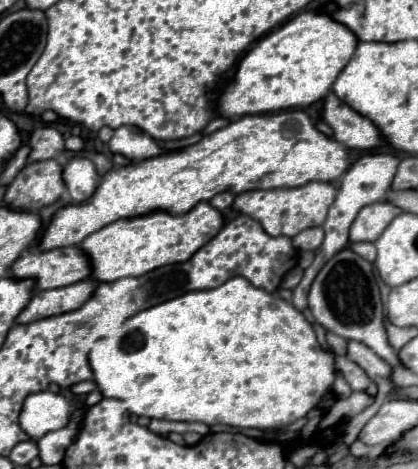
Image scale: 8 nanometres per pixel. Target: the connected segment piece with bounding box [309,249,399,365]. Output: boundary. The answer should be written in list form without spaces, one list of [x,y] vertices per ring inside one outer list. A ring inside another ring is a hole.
[[[349,249],[339,251],[333,259],[329,259],[319,275],[315,277],[309,291],[309,309],[317,323],[321,323],[327,331],[341,335],[345,339],[355,339],[373,349],[381,359],[391,365],[397,365],[397,355],[389,347],[385,327],[383,327],[383,305],[379,297],[379,287],[373,277],[371,263],[361,259]]]

